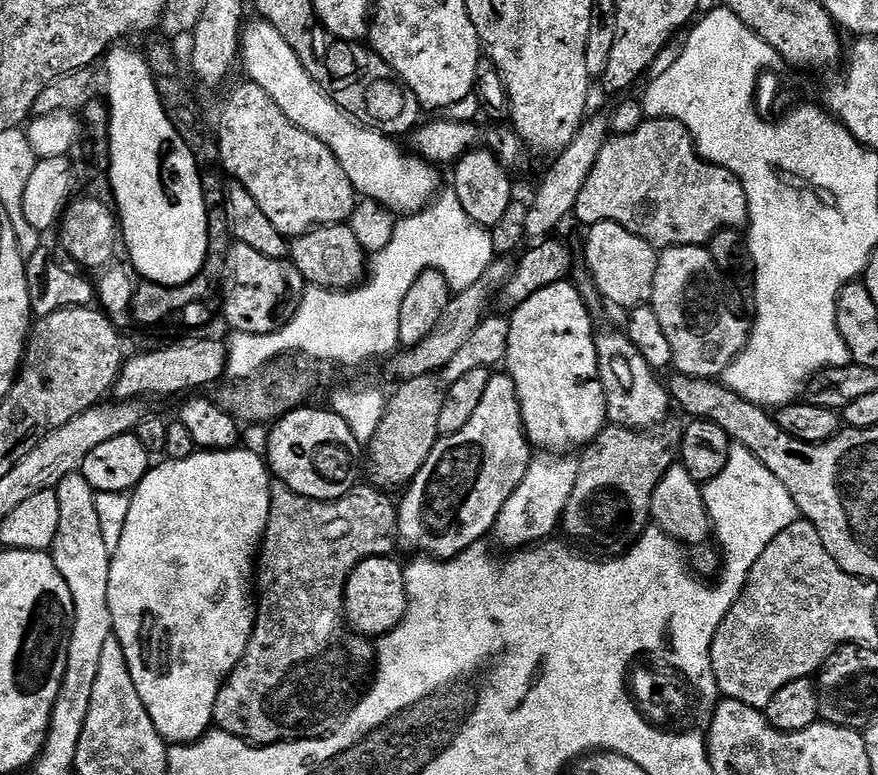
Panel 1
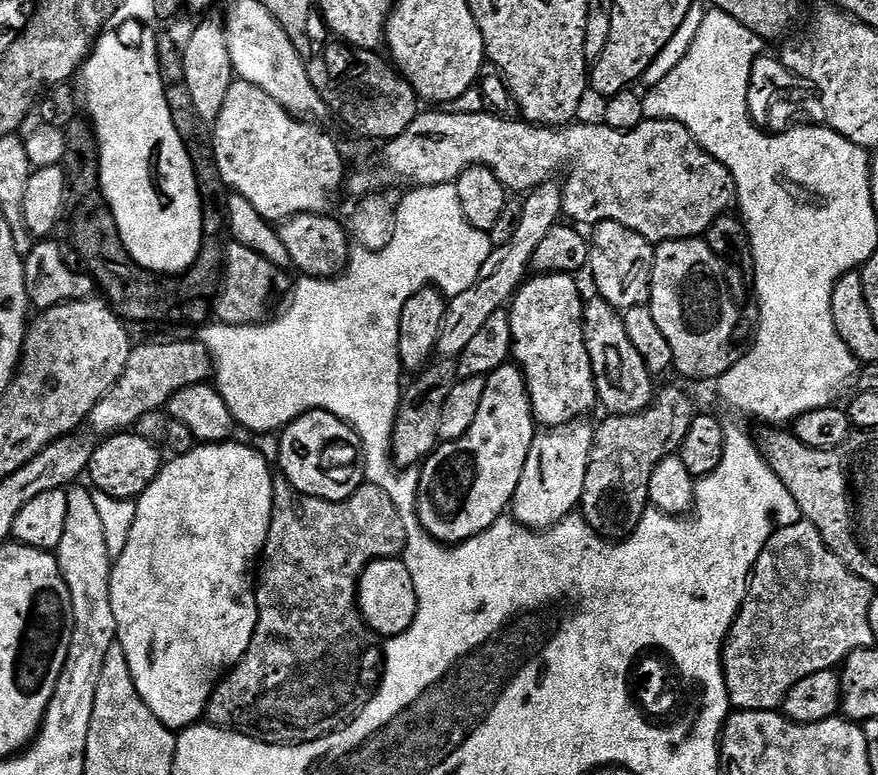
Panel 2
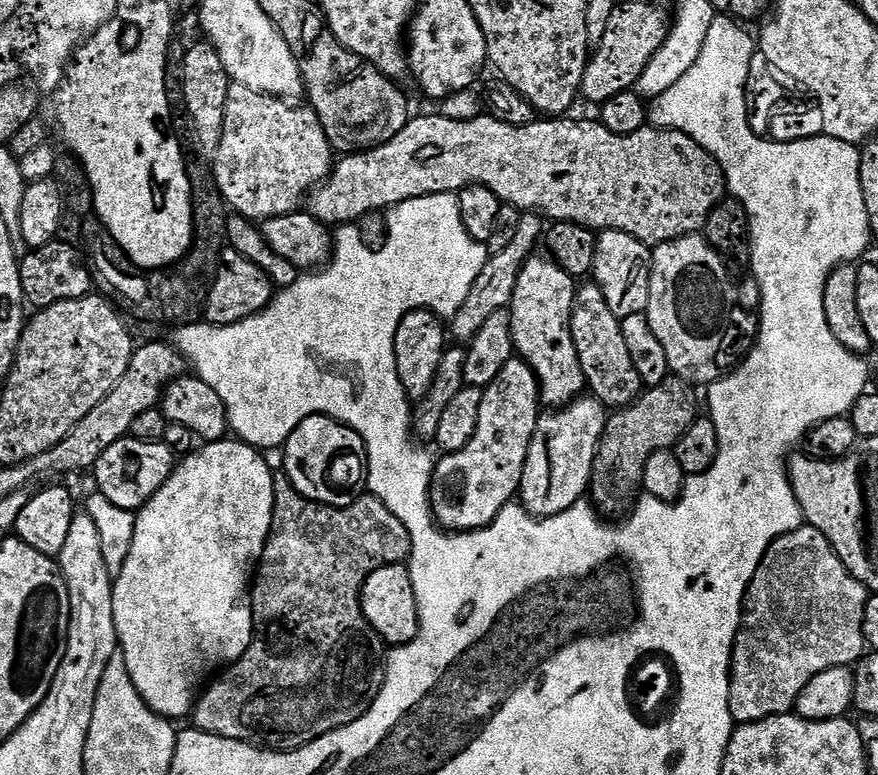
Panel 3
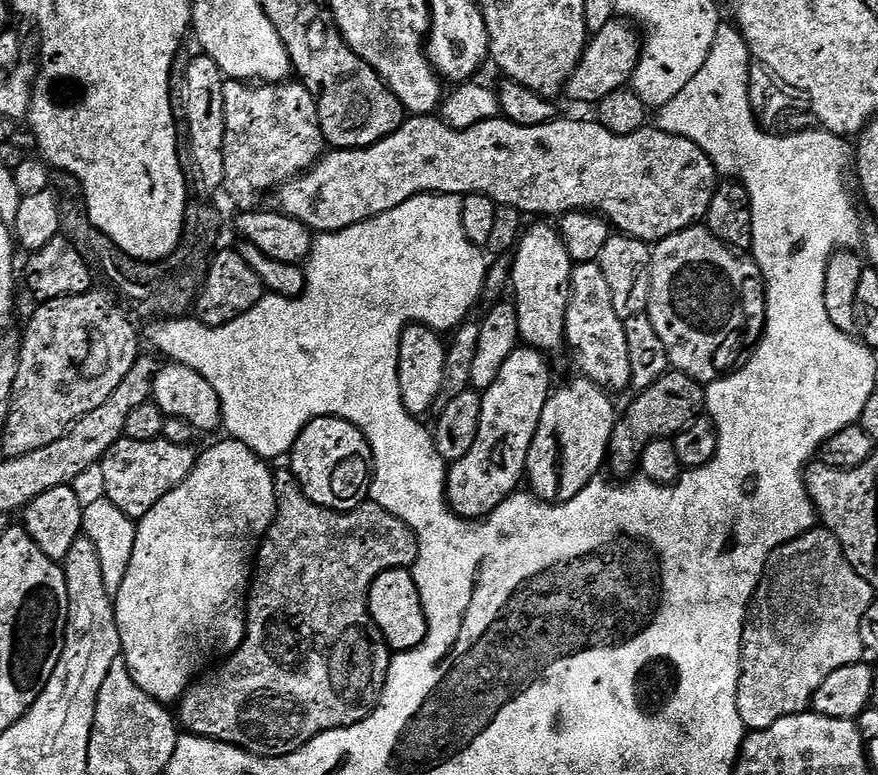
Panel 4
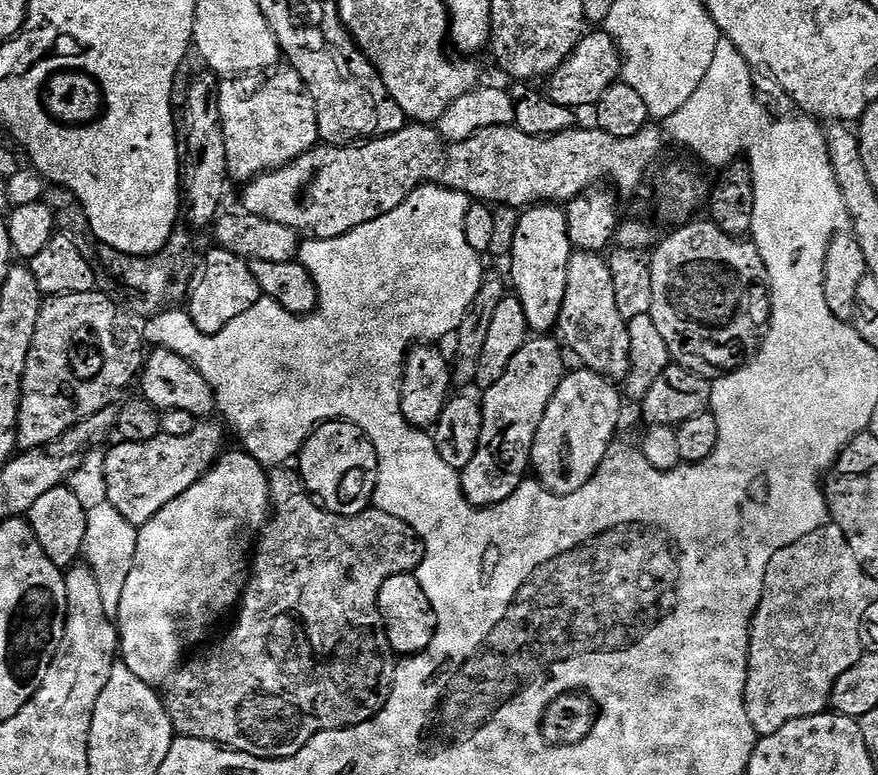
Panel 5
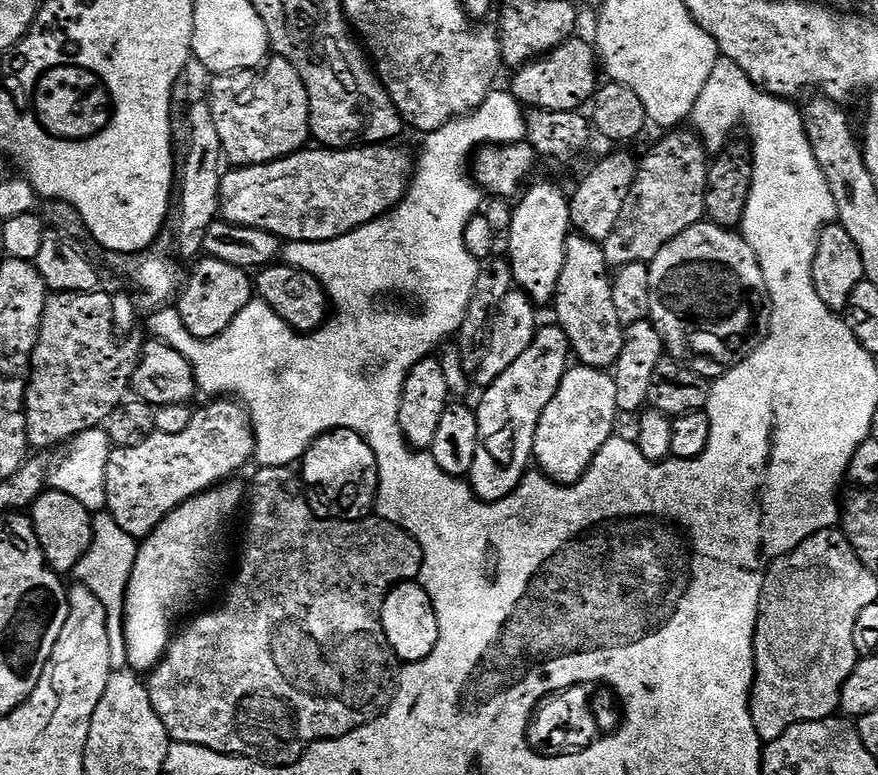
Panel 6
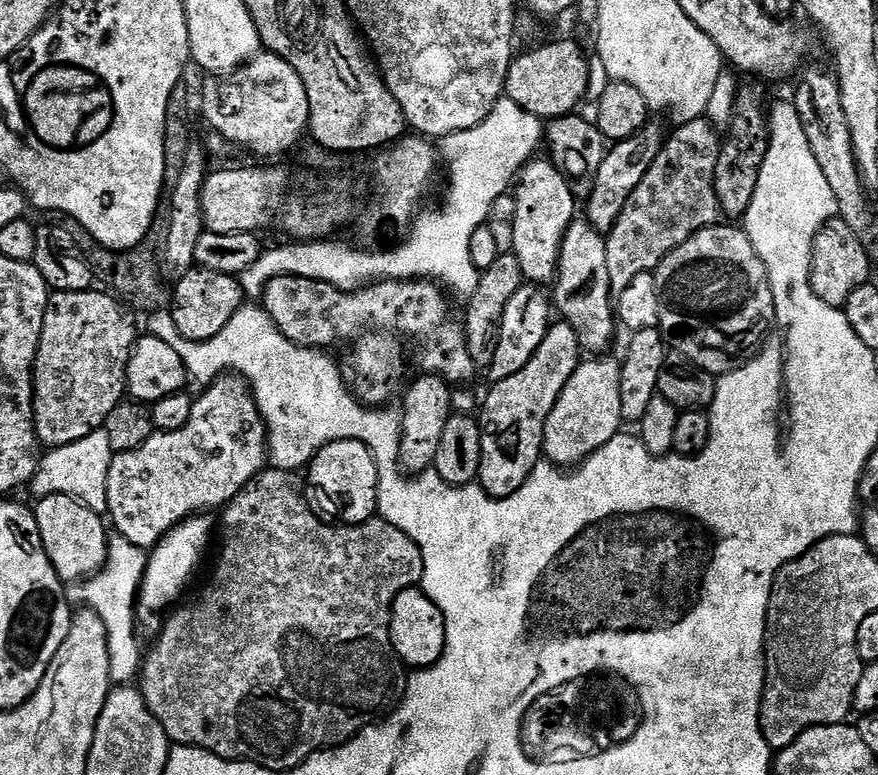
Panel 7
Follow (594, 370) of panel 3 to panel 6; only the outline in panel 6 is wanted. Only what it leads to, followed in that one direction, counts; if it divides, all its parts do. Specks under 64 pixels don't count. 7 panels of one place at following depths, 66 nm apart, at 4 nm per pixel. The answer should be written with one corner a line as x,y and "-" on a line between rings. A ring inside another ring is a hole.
569,235
564,269
554,301
555,323
566,334
571,355
575,359
577,356
580,359
577,361
586,368
611,369
622,354
626,325
618,318
618,310
614,310
612,277
599,243
584,235

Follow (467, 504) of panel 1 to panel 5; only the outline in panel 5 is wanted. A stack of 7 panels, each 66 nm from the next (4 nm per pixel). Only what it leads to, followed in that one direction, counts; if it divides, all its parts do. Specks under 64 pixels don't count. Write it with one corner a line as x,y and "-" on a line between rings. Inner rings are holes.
548,334
529,338
522,350
510,358
506,374
483,393
482,438
474,458
470,458
470,466
460,472
460,488
475,508
493,508
501,504
526,479
542,414
546,414
550,398
554,398
566,375
561,341
552,338

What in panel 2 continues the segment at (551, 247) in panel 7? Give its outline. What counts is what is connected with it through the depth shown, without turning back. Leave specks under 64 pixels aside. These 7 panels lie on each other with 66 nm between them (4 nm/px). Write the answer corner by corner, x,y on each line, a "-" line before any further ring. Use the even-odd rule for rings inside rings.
566,273
536,274
525,279
510,301
512,318
512,355
528,387
533,417
540,418
544,408
588,408
597,403
596,379
584,337
585,297
580,297
577,277

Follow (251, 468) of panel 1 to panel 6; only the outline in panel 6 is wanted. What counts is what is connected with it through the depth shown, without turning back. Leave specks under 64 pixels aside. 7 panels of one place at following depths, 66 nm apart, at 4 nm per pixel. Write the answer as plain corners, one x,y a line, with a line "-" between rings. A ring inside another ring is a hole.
233,478
182,502
136,549
134,570
124,595
124,641
127,667
147,674
164,657
173,638
172,620
176,620
203,590
216,568
224,527
246,504
246,488

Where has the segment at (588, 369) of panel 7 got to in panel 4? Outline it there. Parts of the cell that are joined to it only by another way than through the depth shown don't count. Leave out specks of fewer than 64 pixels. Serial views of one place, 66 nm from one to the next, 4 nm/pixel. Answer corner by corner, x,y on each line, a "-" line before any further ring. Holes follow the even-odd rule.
579,379
570,381
565,388
557,387
549,396
542,410
542,418
538,422
538,430
534,434
534,442
528,451
527,483
532,483
531,491
547,504
561,504
574,498
590,481
601,475
600,467
605,467
610,438
616,428
618,408
616,412
615,406
612,405
613,397
605,389
598,387
593,380

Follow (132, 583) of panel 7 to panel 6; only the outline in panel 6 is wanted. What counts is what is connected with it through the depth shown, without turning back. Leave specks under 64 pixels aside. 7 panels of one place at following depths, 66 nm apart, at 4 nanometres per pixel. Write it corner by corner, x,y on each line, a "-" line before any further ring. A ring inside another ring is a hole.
105,510
93,515
92,541
74,569
75,579
87,586
100,599
102,606
106,606
110,630
110,662
116,670
123,669
128,663
124,641
124,595
128,589
130,574
134,570
137,547
137,537
126,534
126,530
122,530
122,526
114,522
112,513

